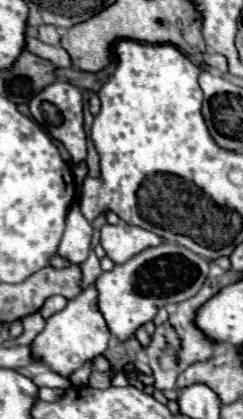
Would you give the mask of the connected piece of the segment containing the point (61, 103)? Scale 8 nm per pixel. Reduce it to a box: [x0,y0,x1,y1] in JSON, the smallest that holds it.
[30,82,86,164]

